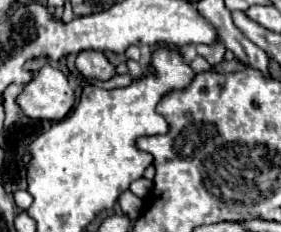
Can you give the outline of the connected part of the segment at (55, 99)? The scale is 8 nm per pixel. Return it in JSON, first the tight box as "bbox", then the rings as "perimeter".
{"bbox":[17,67,75,121],"perimeter":[[[43,67],[33,83],[25,85],[17,97],[17,105],[29,119],[61,121],[75,103],[75,91],[69,79],[55,67]]]}

